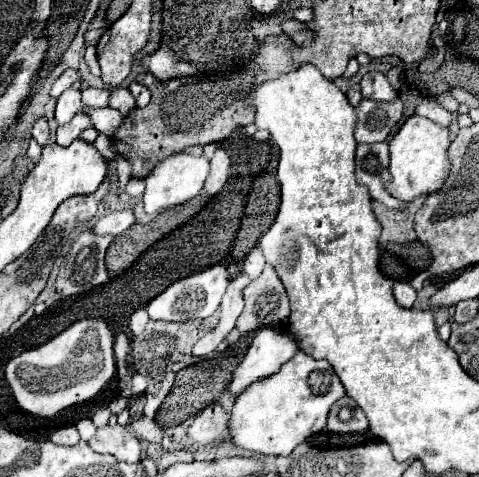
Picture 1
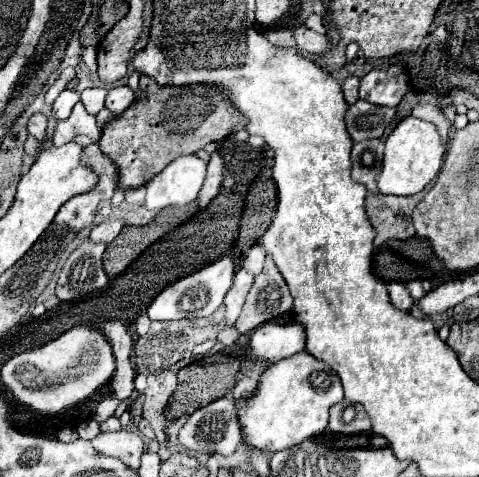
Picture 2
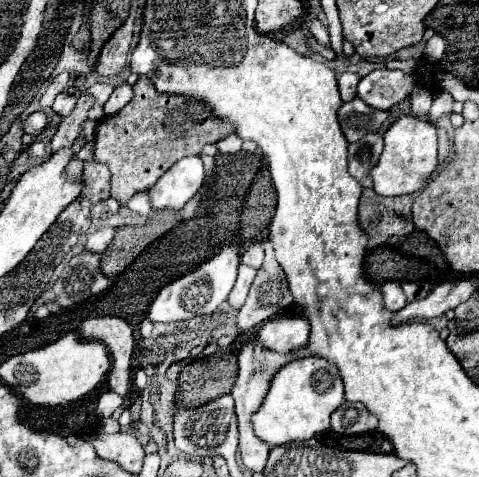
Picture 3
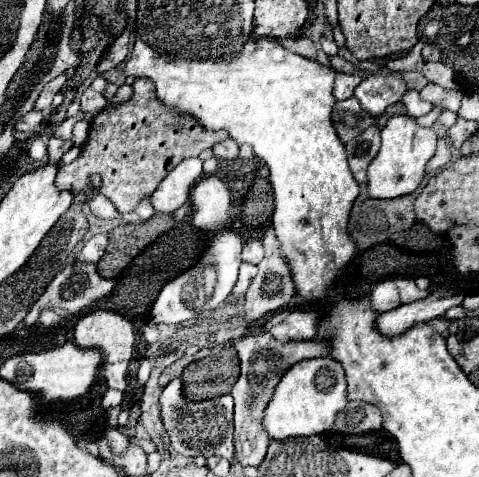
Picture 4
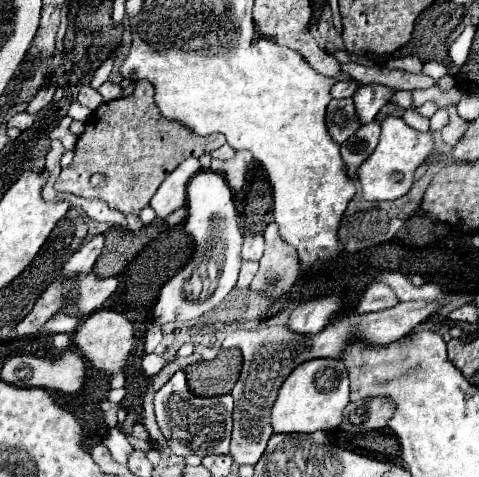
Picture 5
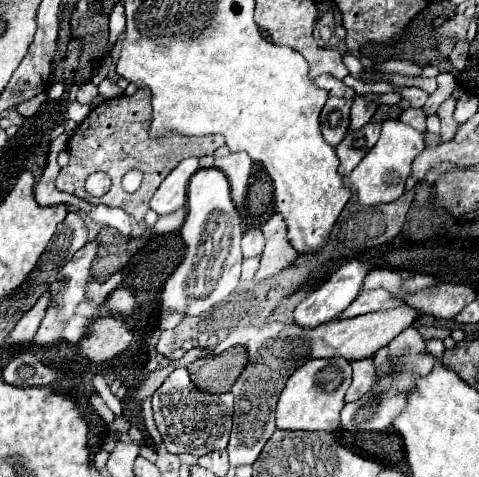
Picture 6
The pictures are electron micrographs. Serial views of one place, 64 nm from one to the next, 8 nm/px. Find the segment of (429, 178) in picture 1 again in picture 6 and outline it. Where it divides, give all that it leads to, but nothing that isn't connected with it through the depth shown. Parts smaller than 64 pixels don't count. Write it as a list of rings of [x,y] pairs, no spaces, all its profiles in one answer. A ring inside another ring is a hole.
[[[394,118],[384,120],[380,140],[350,174],[350,182],[352,182],[354,190],[358,192],[360,204],[372,206],[372,204],[380,204],[380,202],[394,202],[396,198],[400,198],[404,194],[406,180],[412,172],[412,162],[424,148],[426,148],[424,136],[418,130],[414,130],[408,124],[394,120]]]

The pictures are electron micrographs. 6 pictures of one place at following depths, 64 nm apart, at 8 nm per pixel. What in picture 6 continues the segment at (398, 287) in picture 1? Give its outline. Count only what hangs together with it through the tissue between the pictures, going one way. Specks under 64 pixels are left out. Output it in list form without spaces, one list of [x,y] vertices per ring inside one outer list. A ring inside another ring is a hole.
[[[374,288],[374,290],[360,290],[358,298],[340,314],[340,318],[352,318],[368,312],[378,312],[378,310],[390,310],[400,306],[402,300],[398,300],[394,294],[390,294],[384,288]]]

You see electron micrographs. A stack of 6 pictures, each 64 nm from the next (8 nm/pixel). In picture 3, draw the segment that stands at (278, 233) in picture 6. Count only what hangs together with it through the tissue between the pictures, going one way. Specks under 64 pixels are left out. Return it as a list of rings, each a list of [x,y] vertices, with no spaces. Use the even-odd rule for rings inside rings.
[[[264,240],[262,246],[266,250],[264,264],[258,270],[250,294],[236,316],[236,324],[240,330],[250,330],[254,326],[260,326],[264,320],[280,314],[294,302],[284,270],[276,264],[272,244]]]

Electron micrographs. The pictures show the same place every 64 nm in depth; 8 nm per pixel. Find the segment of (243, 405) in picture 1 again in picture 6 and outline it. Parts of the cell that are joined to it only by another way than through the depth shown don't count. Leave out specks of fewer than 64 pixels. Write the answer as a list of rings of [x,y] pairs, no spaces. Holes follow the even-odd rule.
[[[344,358],[308,360],[286,382],[276,404],[276,428],[280,430],[340,430],[340,410],[344,408],[346,390],[350,386],[352,366]]]

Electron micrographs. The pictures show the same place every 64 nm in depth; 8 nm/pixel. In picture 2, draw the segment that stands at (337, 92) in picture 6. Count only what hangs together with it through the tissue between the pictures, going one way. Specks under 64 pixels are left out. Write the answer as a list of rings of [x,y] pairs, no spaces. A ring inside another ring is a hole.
[[[348,76],[342,84],[342,92],[344,92],[344,98],[348,100],[348,104],[354,104],[358,100],[358,78],[356,76]]]

